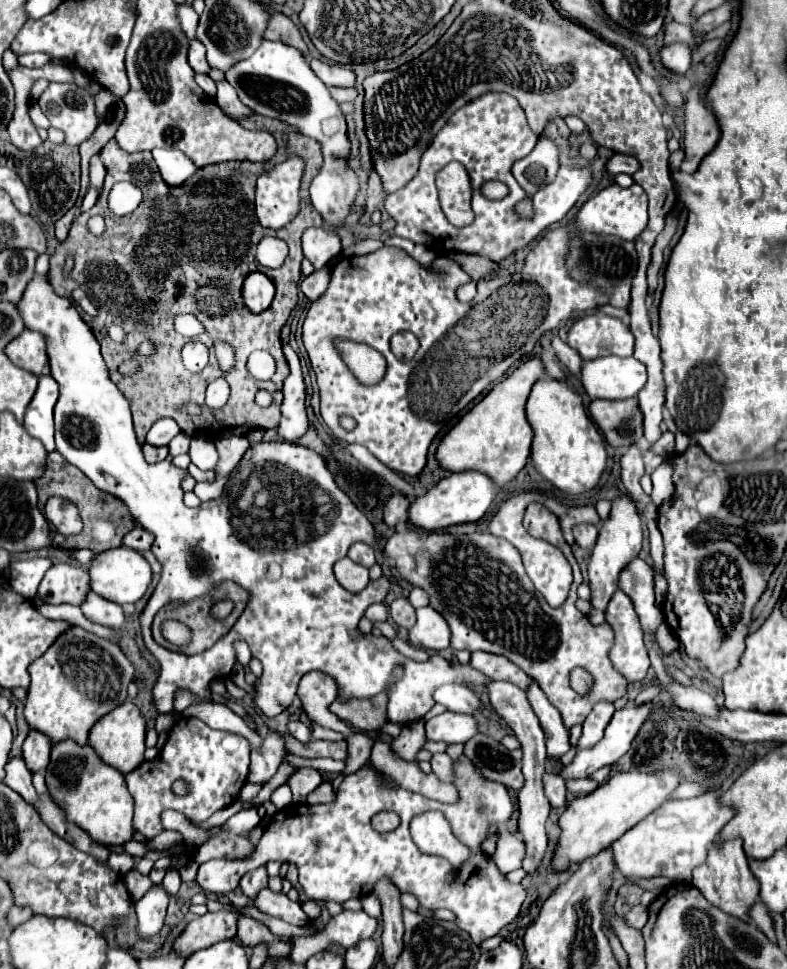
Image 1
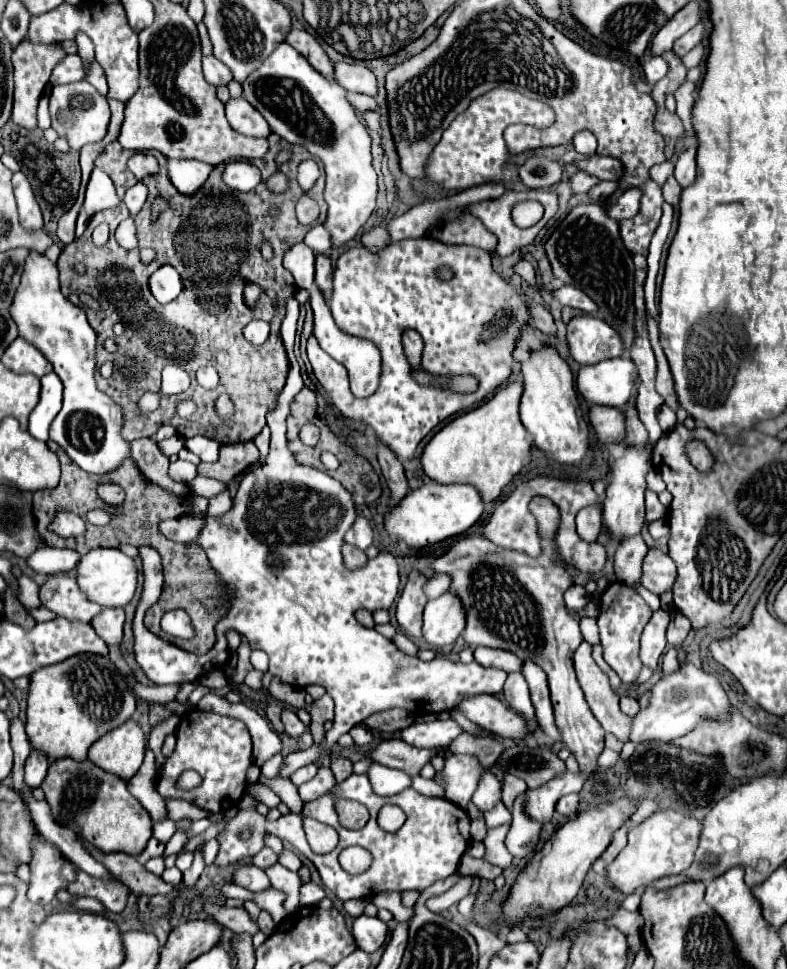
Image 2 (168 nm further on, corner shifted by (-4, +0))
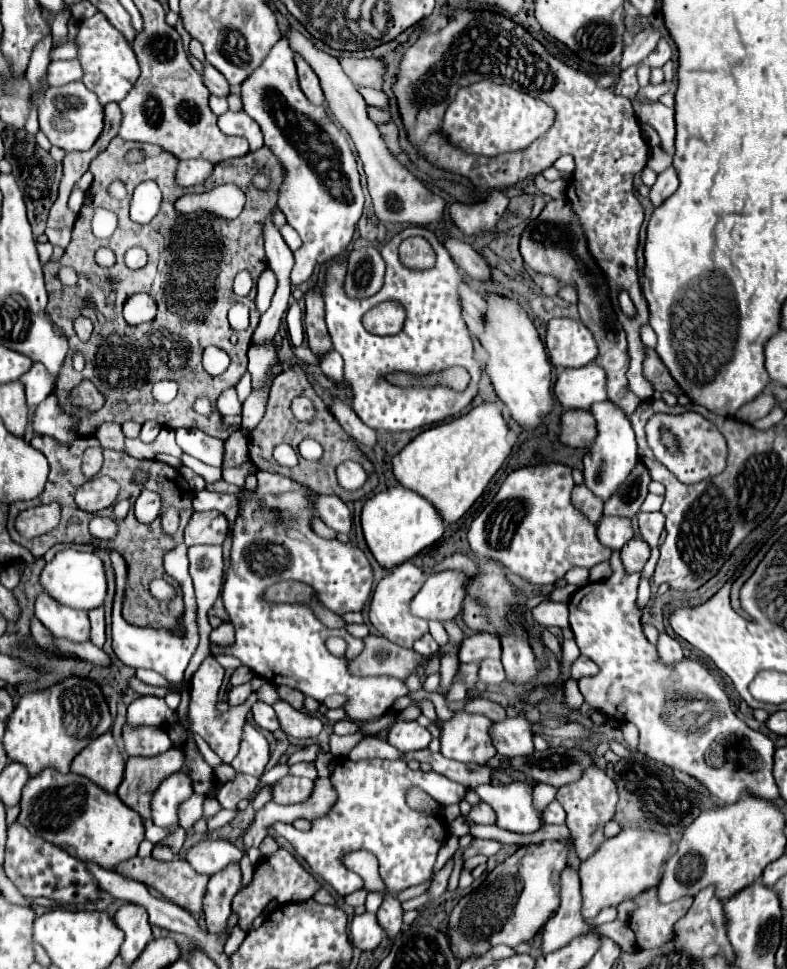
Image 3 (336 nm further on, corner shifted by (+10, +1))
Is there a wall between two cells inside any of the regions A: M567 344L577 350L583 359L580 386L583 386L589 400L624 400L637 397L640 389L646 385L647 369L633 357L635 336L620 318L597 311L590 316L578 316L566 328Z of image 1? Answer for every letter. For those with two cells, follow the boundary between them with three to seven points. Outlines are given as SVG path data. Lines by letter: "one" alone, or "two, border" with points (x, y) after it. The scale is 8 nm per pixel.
A: two, border (632, 357), (607, 354), (583, 361)

